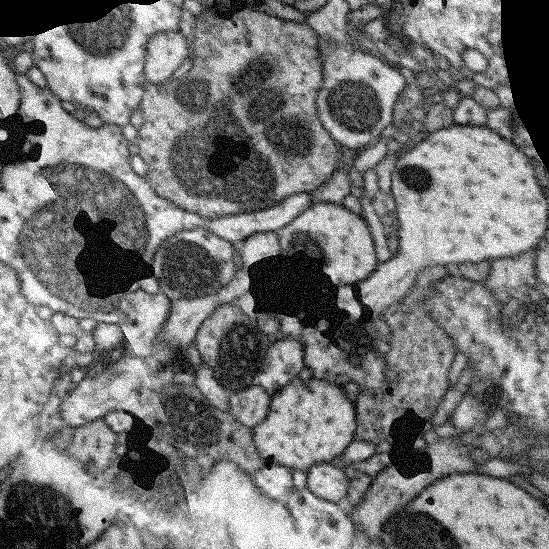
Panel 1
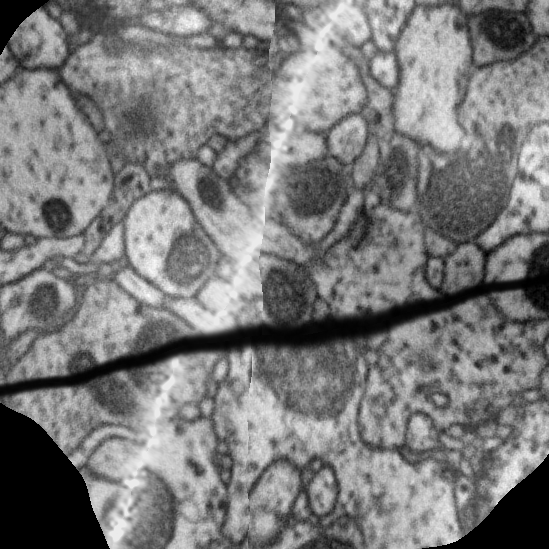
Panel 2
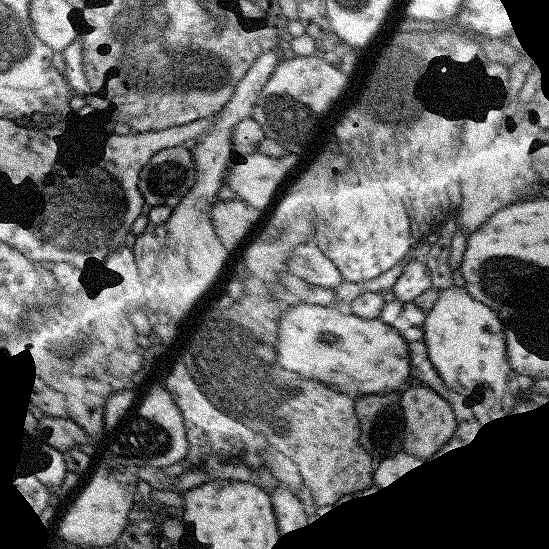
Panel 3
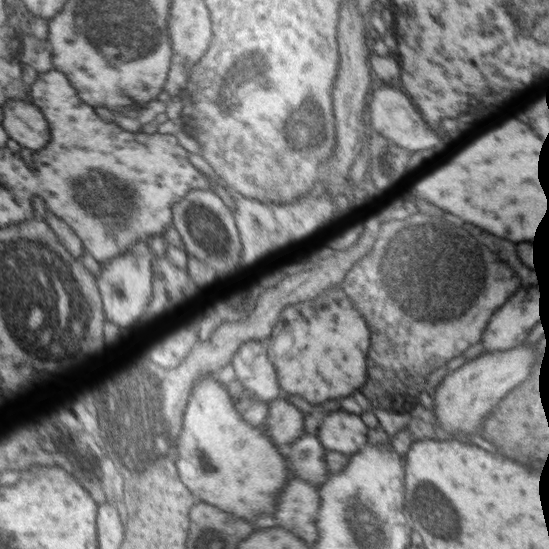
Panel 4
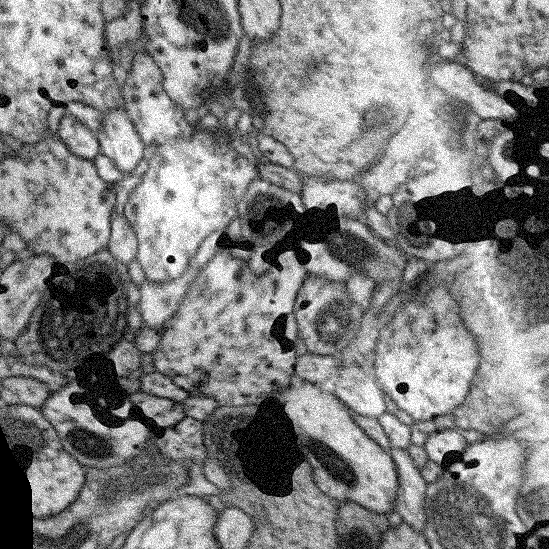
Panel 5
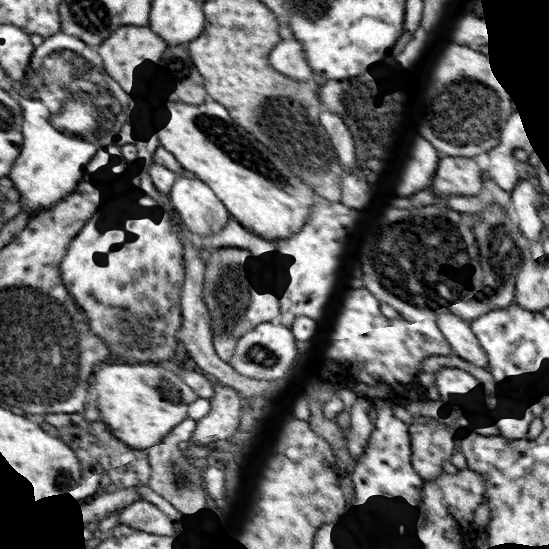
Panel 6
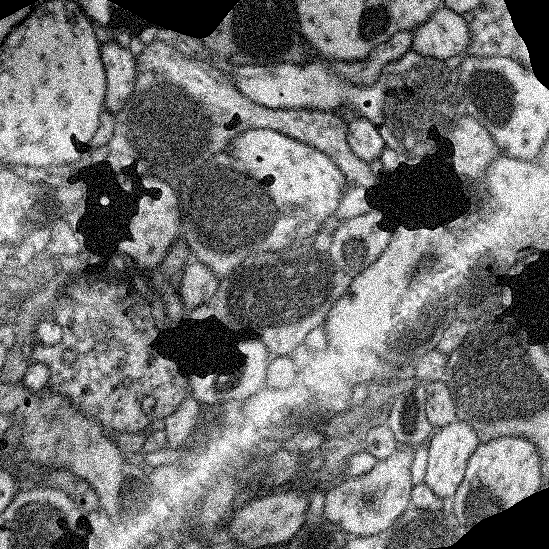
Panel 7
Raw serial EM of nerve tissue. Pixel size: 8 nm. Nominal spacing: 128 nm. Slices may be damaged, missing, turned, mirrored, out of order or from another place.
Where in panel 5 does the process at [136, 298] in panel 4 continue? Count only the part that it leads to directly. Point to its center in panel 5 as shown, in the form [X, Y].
[159, 302]

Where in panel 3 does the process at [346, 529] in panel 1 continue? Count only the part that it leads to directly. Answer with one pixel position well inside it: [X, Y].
[408, 320]

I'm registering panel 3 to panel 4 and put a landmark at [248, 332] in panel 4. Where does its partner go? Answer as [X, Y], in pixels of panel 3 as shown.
[283, 240]

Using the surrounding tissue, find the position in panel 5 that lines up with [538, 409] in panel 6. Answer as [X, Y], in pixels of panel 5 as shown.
[54, 142]

